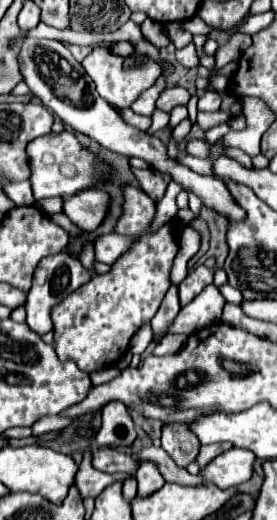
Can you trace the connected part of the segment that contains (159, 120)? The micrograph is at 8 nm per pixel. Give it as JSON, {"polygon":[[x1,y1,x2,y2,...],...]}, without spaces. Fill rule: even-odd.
{"polygon":[[156,109,151,119,152,124,147,130,147,132,151,135,167,126,167,112]]}

